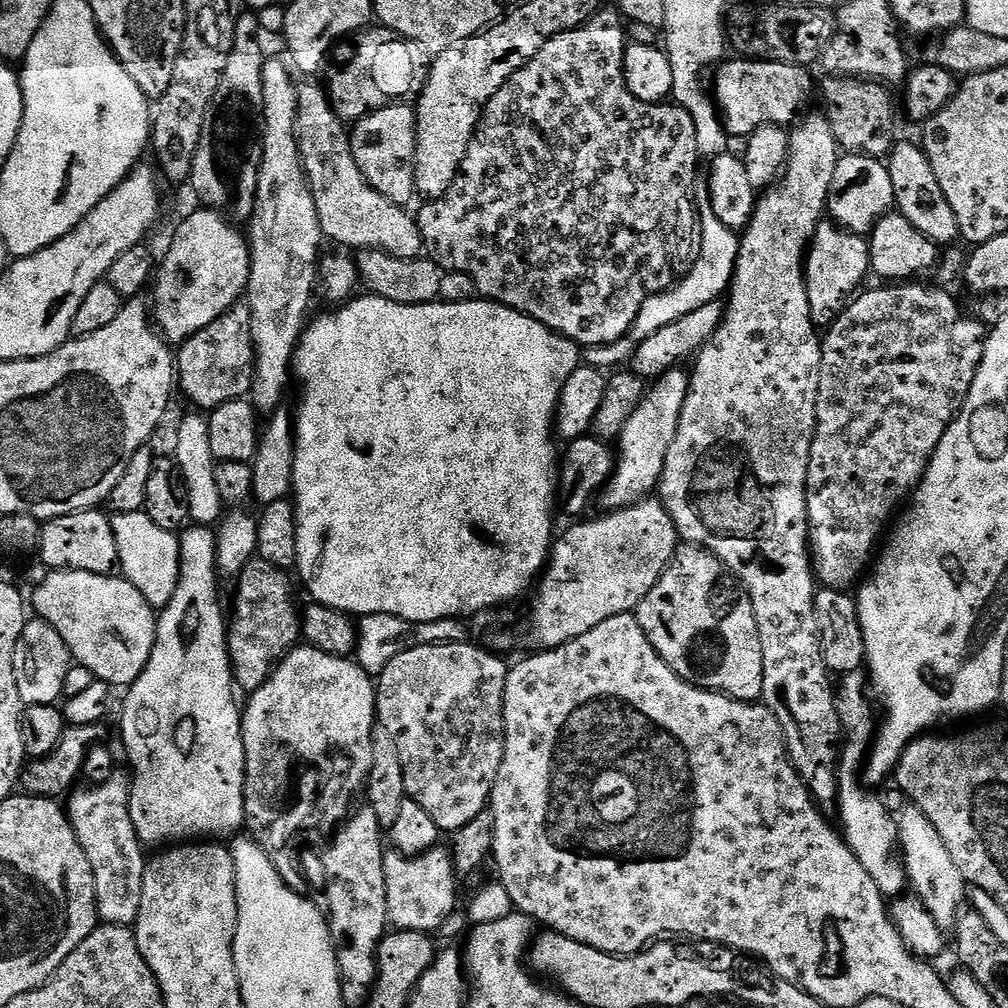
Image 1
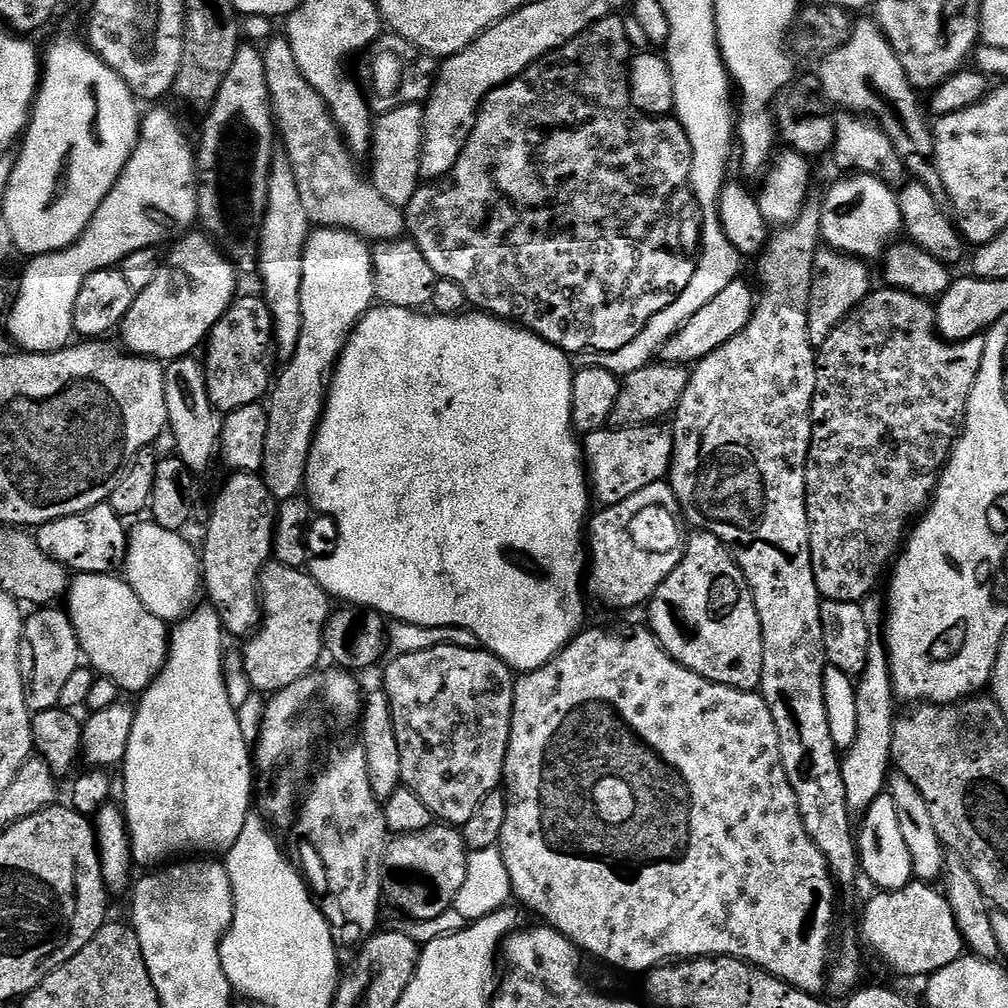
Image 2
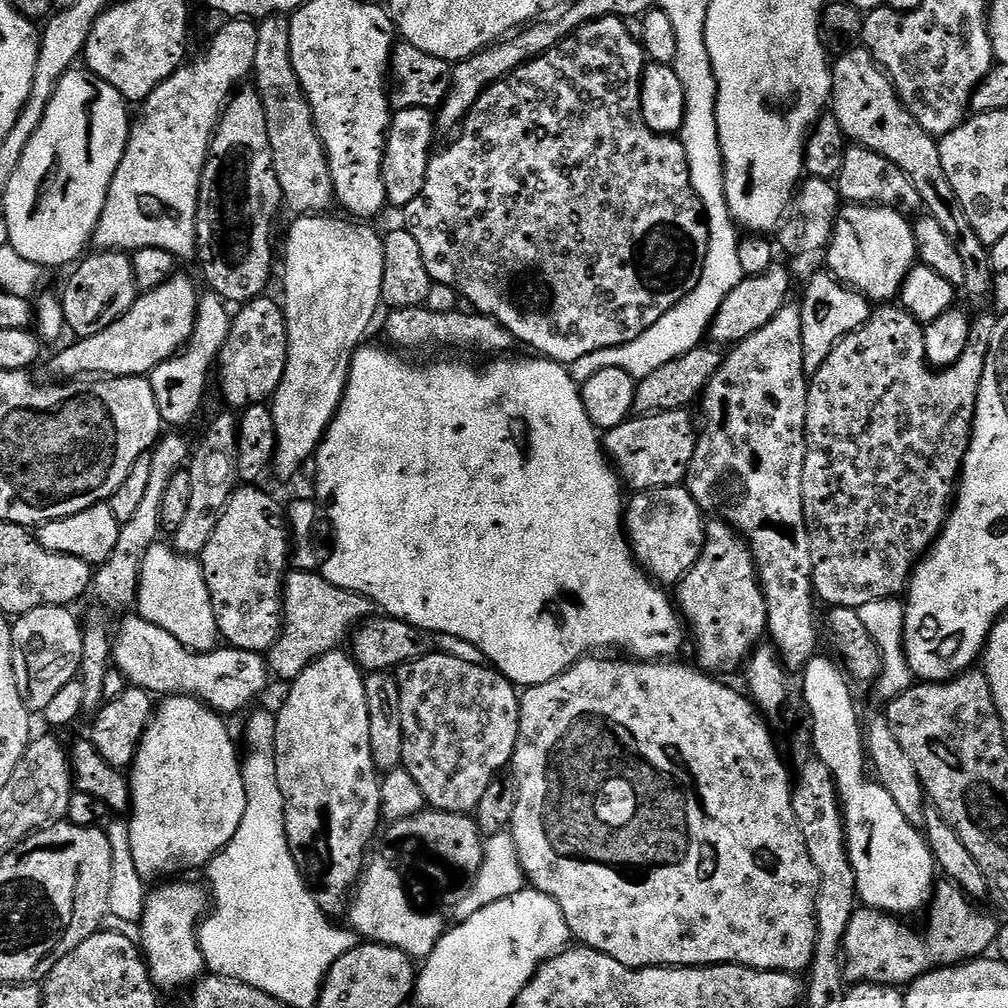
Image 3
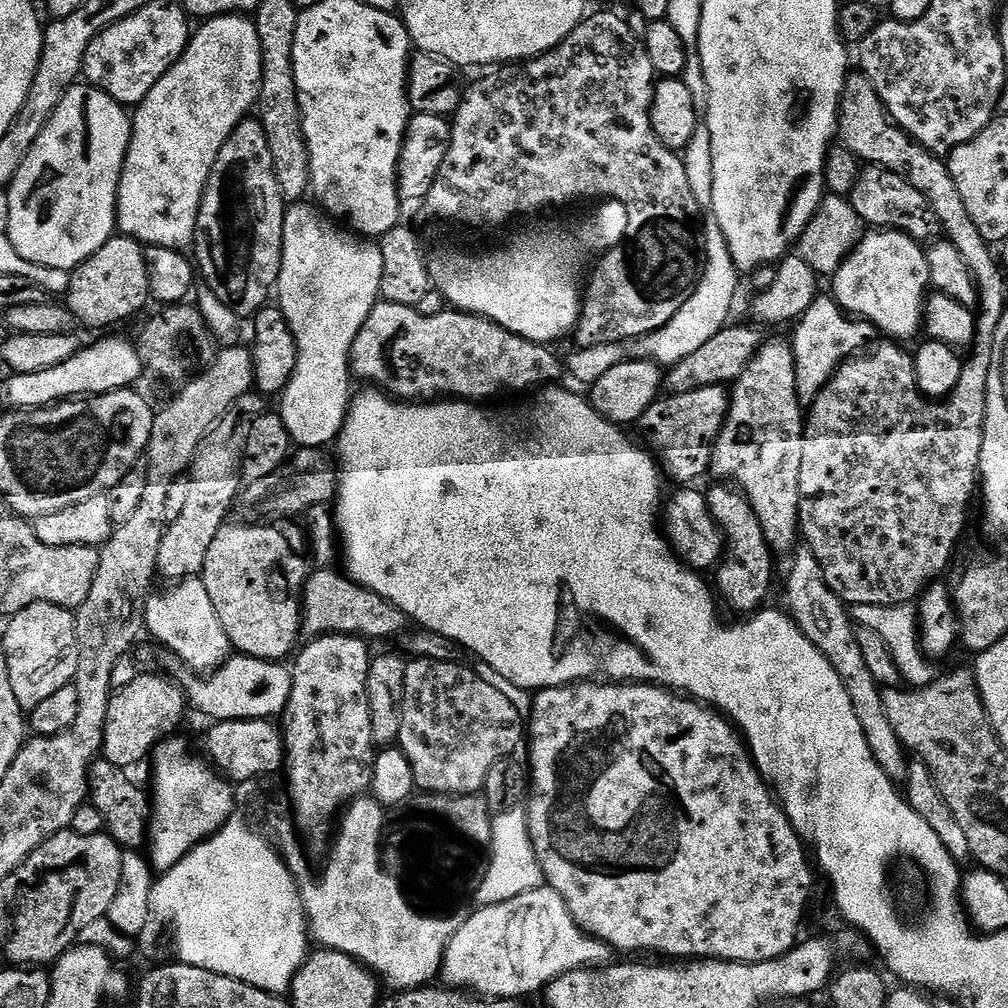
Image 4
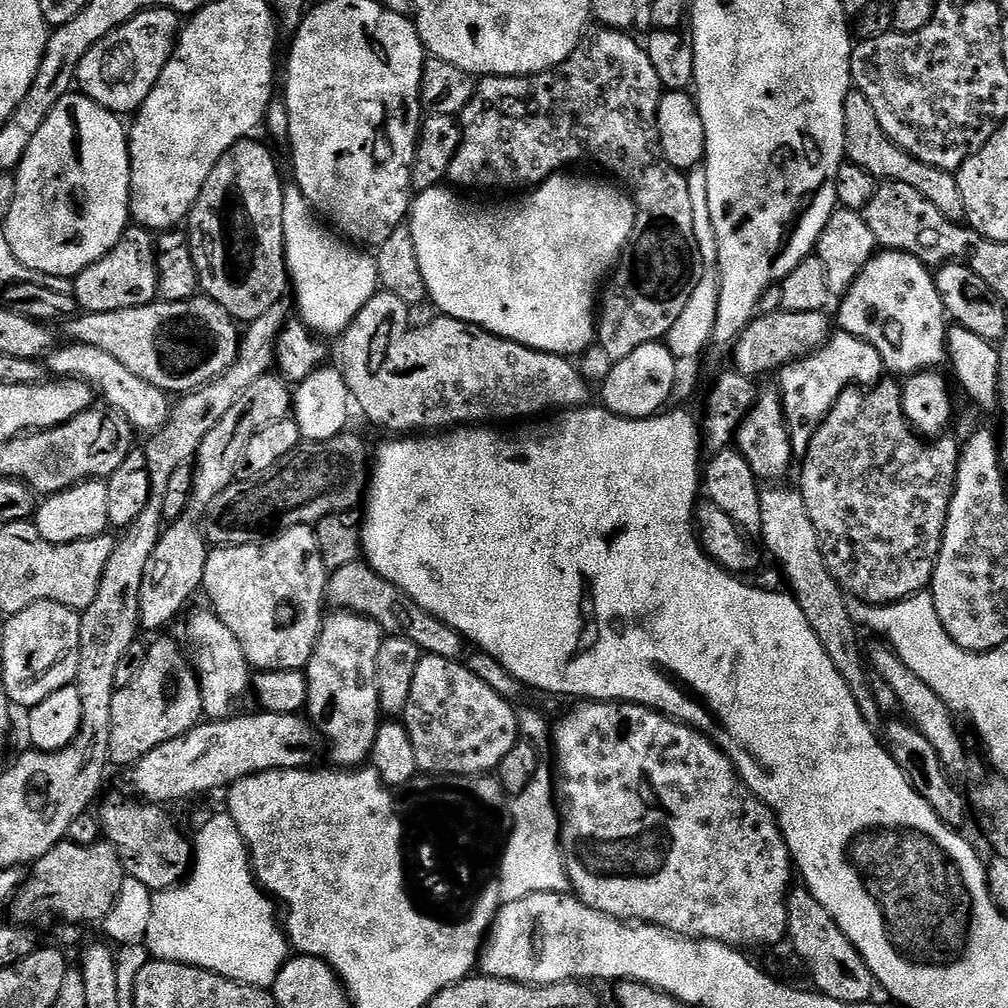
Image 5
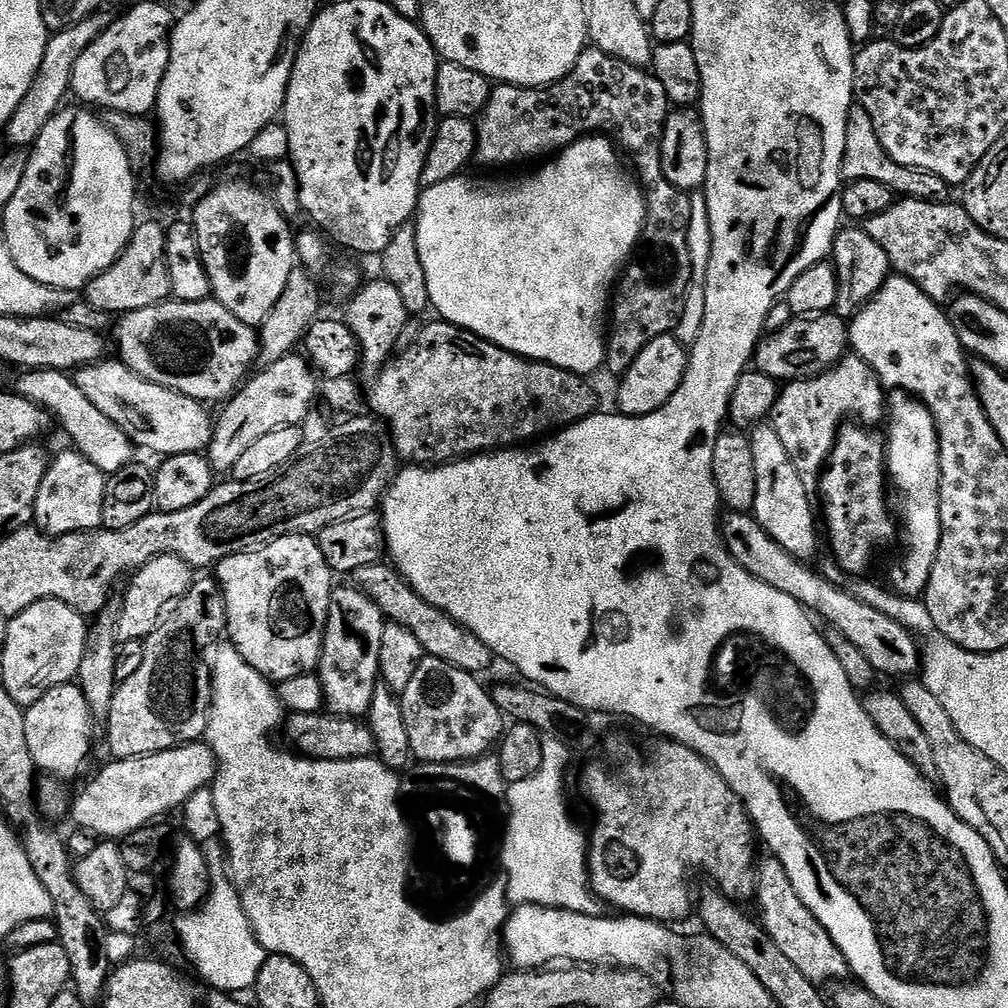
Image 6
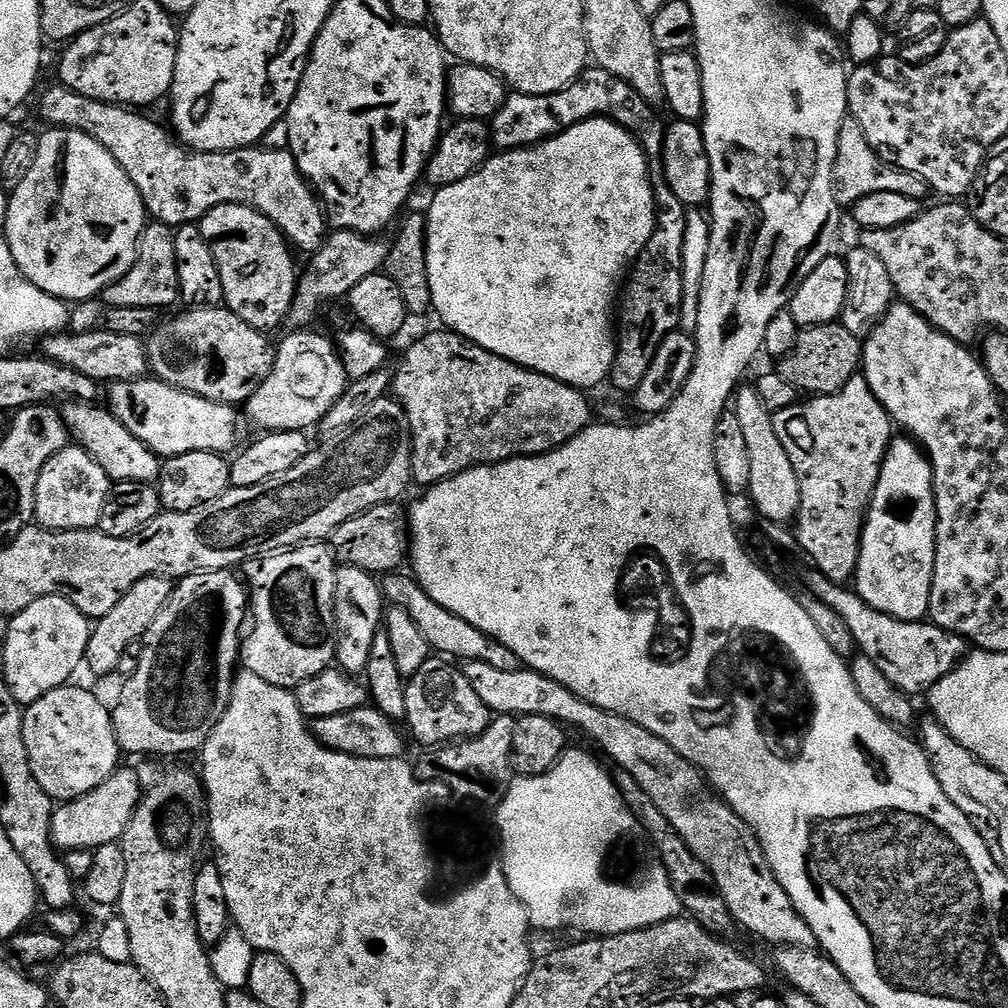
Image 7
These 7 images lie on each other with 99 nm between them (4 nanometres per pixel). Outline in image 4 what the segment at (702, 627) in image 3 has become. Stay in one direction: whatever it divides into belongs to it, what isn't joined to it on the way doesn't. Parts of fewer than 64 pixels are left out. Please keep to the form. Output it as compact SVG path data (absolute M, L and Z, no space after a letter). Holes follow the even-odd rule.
M716 482L713 485L706 492L708 505L710 514L714 514L720 524L725 543L724 555L714 569L714 588L723 603L725 600L734 611L740 612L736 614L752 614L765 607L764 599L772 588L774 553L762 530L762 522L758 522L758 514L754 514L754 506L744 497L743 492L727 482Z

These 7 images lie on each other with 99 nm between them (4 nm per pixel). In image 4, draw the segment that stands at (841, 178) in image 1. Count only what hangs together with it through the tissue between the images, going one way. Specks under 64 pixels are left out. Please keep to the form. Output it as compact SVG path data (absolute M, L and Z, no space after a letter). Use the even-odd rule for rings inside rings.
M892 228L868 230L852 253L830 277L830 295L850 316L870 321L877 333L896 342L908 342L922 332L924 301L930 292L928 253L921 241Z

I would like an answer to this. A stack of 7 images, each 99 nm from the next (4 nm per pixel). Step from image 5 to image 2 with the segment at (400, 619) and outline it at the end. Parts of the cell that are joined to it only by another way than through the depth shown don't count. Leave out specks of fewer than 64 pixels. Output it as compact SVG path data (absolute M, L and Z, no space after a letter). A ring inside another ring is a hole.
M270 562L260 575L260 603L262 619L260 627L247 637L244 648L244 676L252 683L255 691L275 694L286 690L286 686L294 686L302 678L313 675L317 671L316 663L325 655L323 632L327 620L334 611L334 601L322 586L312 577L311 571L282 566Z

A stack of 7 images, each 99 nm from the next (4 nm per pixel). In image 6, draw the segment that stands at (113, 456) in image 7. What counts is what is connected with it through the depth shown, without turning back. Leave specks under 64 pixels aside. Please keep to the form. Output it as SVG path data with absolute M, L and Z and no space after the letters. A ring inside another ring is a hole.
M34 368L21 371L19 374L21 376L14 385L16 395L44 409L55 423L57 420L61 430L72 439L71 447L90 462L94 462L98 470L111 474L133 463L132 439L117 424L110 422L110 418L106 418L106 414L102 414L102 410L98 410L98 406L94 406L94 402L90 402L86 394L82 394L75 379L67 371Z

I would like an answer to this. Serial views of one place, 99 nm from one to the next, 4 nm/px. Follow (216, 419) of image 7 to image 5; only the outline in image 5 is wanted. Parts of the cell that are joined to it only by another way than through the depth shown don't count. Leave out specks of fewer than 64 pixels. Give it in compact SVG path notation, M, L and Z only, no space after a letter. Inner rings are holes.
M75 342L65 343L65 348L53 347L46 356L46 368L53 377L66 380L81 380L95 390L109 404L113 413L124 416L137 433L159 432L170 419L170 396L158 386L147 384L138 374L126 370L118 358L98 350L98 346L86 346ZM100 391L100 392L99 392ZM169 400L169 404L168 404ZM112 407L112 408L111 408Z

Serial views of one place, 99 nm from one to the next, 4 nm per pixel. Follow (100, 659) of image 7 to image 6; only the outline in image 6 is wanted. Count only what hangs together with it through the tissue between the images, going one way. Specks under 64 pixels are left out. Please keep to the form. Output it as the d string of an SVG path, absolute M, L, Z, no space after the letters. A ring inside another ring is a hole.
M159 556L146 562L146 566L136 569L131 579L127 581L129 584L124 592L124 600L119 601L120 615L116 618L117 641L147 640L151 632L158 627L165 613L180 597L186 595L193 579L192 565L177 556Z

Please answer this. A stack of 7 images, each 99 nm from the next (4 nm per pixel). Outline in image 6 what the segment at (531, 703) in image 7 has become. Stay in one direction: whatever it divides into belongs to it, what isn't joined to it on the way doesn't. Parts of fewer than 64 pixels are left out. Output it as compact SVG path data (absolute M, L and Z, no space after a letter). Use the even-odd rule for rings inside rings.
M769 855L767 859L761 859L756 866L754 904L760 907L760 925L764 927L766 934L770 934L770 938L774 938L775 944L785 952L786 958L790 958L790 962L794 962L794 966L798 966L798 970L802 970L802 974L806 974L806 978L810 978L813 984L825 986L831 980L847 981L850 973L842 950L838 950L826 926L822 926L822 922L818 922L814 914L810 914L806 902L798 898L798 890L794 890L780 859L774 855Z

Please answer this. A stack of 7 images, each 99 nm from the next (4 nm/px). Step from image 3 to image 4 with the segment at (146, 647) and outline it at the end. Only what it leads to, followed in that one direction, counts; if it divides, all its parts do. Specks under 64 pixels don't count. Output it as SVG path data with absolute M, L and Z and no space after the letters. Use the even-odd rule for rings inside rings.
M171 654L165 657L163 671L184 689L187 703L191 707L193 704L202 715L209 716L209 721L272 720L283 714L290 702L292 670L283 663L232 654L215 672L197 674L178 657Z

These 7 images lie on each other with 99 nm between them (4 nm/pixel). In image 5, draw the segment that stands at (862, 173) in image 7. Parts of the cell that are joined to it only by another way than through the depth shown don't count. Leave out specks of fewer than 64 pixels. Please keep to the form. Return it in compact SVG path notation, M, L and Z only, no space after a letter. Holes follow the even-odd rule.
M858 91L848 93L844 103L844 150L847 159L856 164L862 170L866 170L877 181L893 180L894 182L906 182L906 186L914 186L926 202L930 202L946 218L960 222L965 219L964 203L962 202L962 190L958 190L958 182L953 173L946 170L938 170L929 164L918 162L910 154L906 154L878 126L878 118L874 118L874 110L870 102Z

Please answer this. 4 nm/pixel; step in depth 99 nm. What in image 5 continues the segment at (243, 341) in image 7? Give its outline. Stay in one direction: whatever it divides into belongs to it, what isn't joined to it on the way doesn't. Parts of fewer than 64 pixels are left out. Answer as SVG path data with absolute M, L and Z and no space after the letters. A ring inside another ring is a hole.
M203 294L182 302L166 300L134 310L110 310L110 314L84 312L62 325L69 341L106 350L126 370L169 394L192 392L217 380L240 349L242 332L236 328L239 327L232 315Z

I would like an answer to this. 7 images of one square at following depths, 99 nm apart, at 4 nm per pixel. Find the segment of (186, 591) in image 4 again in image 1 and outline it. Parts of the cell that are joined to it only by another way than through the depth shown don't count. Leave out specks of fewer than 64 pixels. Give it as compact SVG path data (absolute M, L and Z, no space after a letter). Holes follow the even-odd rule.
M142 510L130 514L115 513L111 517L114 538L118 542L120 572L150 602L154 610L162 610L174 598L180 577L180 541L177 533L162 530Z

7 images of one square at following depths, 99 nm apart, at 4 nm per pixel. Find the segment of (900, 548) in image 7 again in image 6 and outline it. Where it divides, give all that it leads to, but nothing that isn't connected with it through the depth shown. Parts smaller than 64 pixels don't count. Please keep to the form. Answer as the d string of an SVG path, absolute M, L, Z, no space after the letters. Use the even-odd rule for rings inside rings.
M893 391L886 400L886 472L894 492L894 506L902 525L905 552L900 561L892 568L892 584L890 588L898 596L923 597L928 588L930 574L934 570L934 562L938 554L938 546L942 538L942 522L940 521L940 439L932 412L926 405L909 392Z

